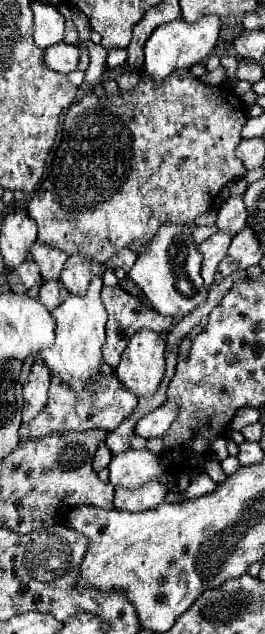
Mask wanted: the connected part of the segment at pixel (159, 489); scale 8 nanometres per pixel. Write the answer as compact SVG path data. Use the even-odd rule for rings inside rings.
M151 479L149 483L137 487L137 489L125 489L121 485L115 487L115 509L121 511L147 511L157 509L161 503L165 503L165 497L169 493L169 487L165 487L163 481Z

